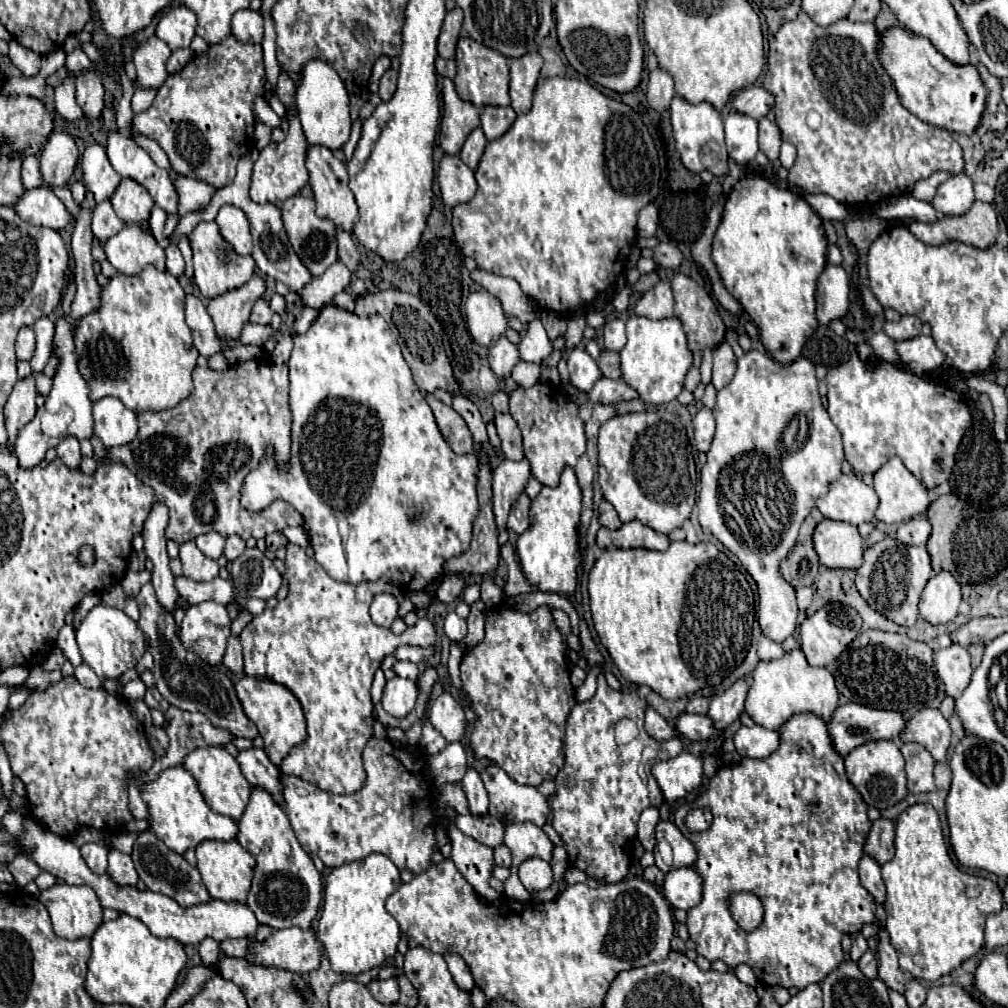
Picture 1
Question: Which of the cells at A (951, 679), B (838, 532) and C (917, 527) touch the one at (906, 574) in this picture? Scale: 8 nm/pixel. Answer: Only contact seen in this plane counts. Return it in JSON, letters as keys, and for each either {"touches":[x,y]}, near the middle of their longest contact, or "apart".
{"A":"apart","B":{"touches":[862,559]},"C":{"touches":[907,544]}}

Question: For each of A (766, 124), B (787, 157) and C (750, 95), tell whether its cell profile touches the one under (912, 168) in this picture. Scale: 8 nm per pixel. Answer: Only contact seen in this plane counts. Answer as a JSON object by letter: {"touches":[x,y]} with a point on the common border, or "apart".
{"A":{"touches":[778,128]},"B":{"touches":[795,149]},"C":{"touches":[770,94]}}

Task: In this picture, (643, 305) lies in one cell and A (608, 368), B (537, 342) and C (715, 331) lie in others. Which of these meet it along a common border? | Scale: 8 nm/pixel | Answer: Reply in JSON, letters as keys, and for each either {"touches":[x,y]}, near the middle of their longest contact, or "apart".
{"A":"apart","B":"apart","C":{"touches":[673,296]}}

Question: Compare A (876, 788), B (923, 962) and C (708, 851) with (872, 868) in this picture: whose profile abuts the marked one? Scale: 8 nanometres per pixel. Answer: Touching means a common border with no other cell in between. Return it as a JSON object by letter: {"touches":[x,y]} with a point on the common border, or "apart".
{"A":"apart","B":{"touches":[883,883]},"C":{"touches":[862,885]}}

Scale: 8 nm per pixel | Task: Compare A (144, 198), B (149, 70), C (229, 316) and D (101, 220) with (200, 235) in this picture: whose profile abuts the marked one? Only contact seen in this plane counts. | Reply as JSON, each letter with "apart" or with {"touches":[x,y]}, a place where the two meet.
{"A":"apart","B":"apart","C":{"touches":[236,287]},"D":"apart"}

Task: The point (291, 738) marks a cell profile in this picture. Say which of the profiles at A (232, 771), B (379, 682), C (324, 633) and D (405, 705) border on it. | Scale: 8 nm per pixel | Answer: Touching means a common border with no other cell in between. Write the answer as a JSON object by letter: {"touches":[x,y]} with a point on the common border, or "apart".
{"A":"apart","B":"apart","C":{"touches":[298,702]},"D":"apart"}

